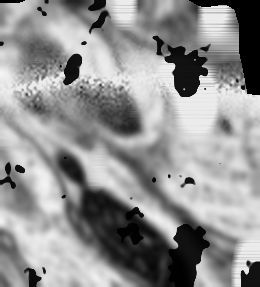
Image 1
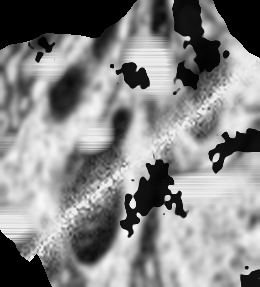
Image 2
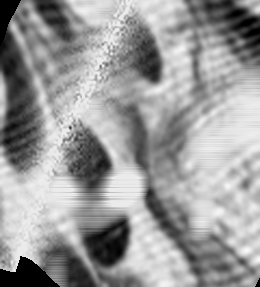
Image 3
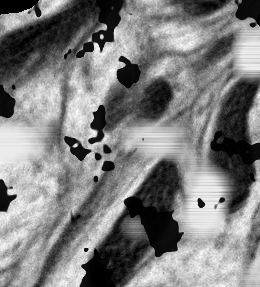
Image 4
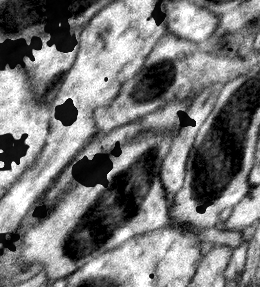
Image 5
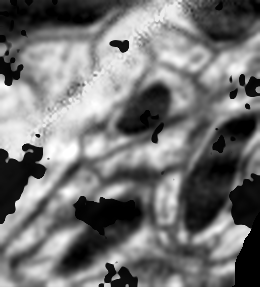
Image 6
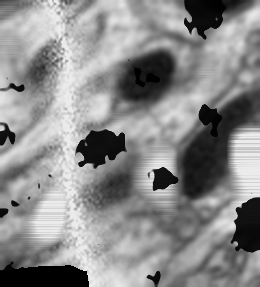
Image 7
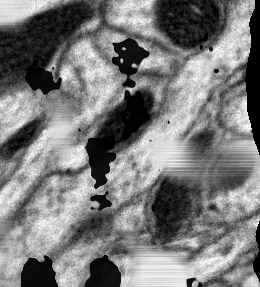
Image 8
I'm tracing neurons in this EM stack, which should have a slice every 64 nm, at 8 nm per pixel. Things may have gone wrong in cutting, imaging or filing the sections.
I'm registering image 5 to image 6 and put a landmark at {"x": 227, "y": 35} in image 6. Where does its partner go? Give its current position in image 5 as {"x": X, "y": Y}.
{"x": 219, "y": 0}

